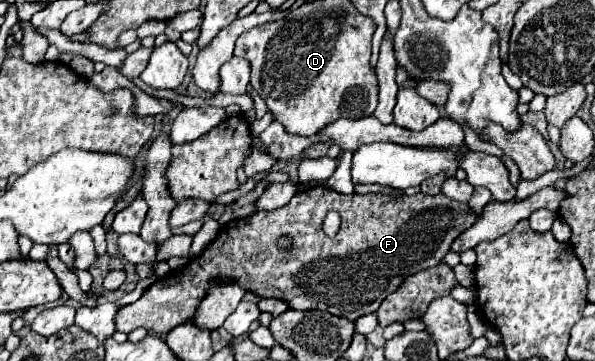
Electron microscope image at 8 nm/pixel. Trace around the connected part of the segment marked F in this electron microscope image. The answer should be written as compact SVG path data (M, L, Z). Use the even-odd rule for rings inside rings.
M313 186L297 192L289 200L289 204L279 210L259 210L253 216L225 224L215 242L209 244L197 260L189 262L181 270L173 270L167 278L159 278L143 292L137 302L123 306L115 316L115 330L129 334L137 328L145 328L147 332L167 334L171 328L183 324L193 316L199 302L205 298L209 282L213 278L237 280L245 290L255 292L261 298L281 298L289 304L289 308L295 310L325 310L347 320L357 320L359 316L375 312L385 296L395 292L407 276L437 266L449 252L451 242L461 232L471 228L477 218L479 214L475 214L469 206L453 204L453 200L443 194L425 196L423 192L419 192L411 196L345 196L327 186ZM331 210L341 216L341 228L333 238L329 238L321 228L327 212ZM281 234L289 234L293 238L293 246L289 252L281 252L277 248L277 236Z

